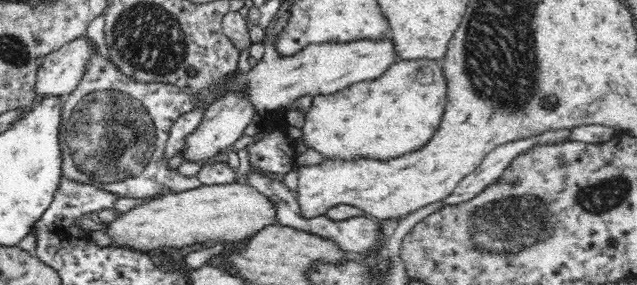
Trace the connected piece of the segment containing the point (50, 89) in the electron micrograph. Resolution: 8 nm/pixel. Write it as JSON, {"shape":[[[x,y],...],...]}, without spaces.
{"shape":[[[82,36],[43,57],[42,64],[37,67],[36,84],[34,84],[37,99],[62,98],[74,92],[86,70],[88,52],[90,43]]]}

